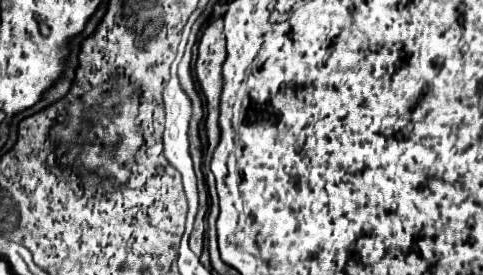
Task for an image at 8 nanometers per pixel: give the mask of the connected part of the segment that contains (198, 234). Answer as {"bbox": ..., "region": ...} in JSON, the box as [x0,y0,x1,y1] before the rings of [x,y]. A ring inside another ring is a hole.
{"bbox":[189,204,209,256],"region":[[[201,204],[201,210],[197,214],[197,220],[195,220],[195,228],[191,232],[191,238],[189,238],[189,246],[191,250],[199,256],[203,252],[203,242],[205,242],[205,216],[209,212],[209,204]]]}

